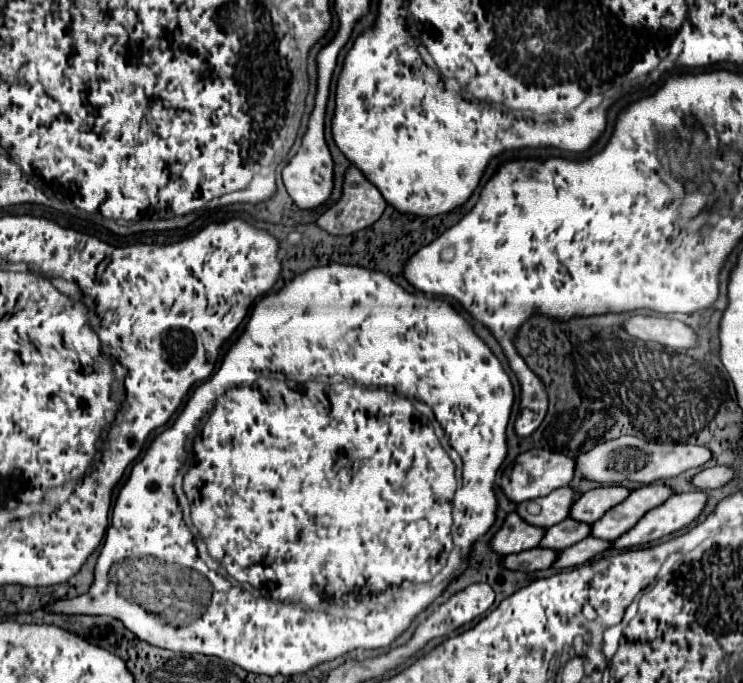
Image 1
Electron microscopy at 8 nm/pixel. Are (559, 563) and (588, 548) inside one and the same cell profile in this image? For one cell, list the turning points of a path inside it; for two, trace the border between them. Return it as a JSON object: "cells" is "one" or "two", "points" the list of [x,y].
{"cells":"one","points":[[574,557]]}

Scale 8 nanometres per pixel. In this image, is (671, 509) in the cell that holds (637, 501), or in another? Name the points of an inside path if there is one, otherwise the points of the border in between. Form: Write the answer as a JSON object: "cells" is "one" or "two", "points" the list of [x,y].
{"cells":"two","points":[[611,541],[624,534],[624,532],[628,532],[648,510],[663,504],[673,493]]}

